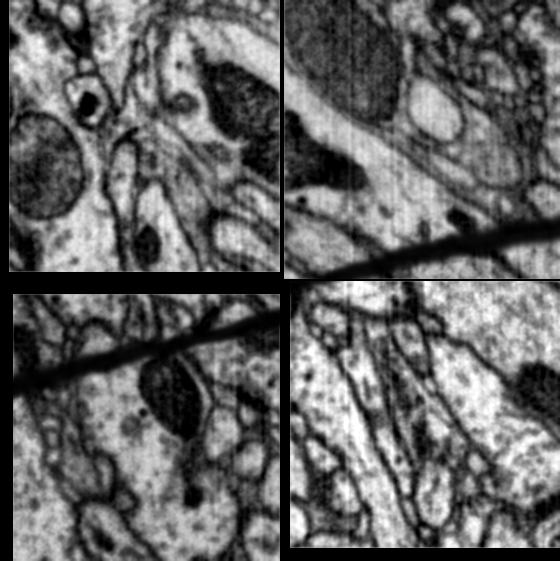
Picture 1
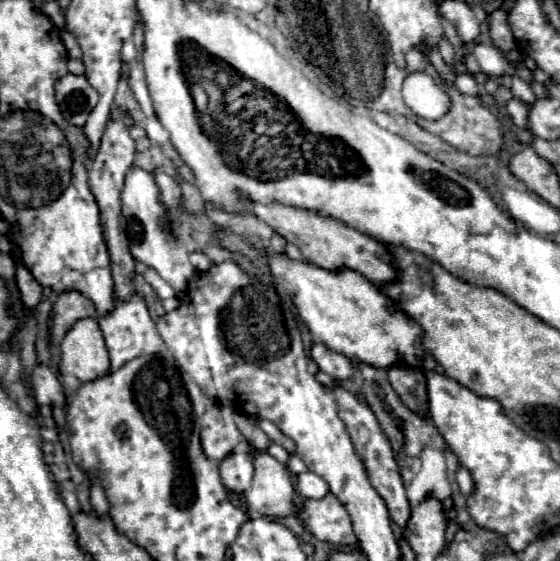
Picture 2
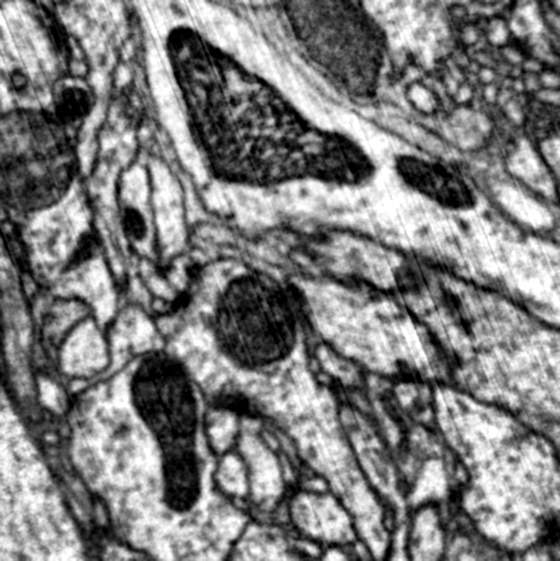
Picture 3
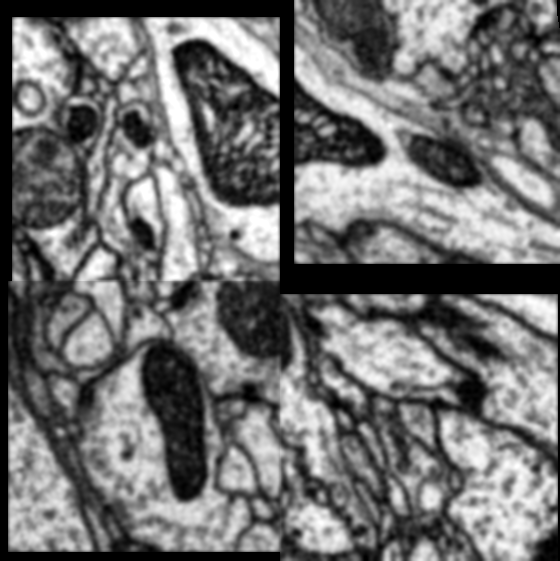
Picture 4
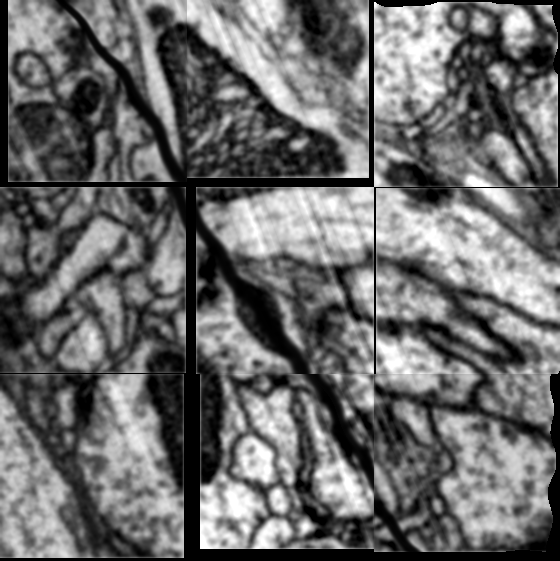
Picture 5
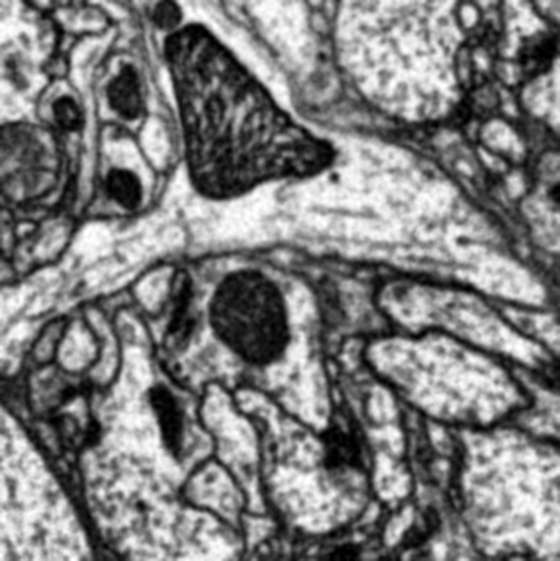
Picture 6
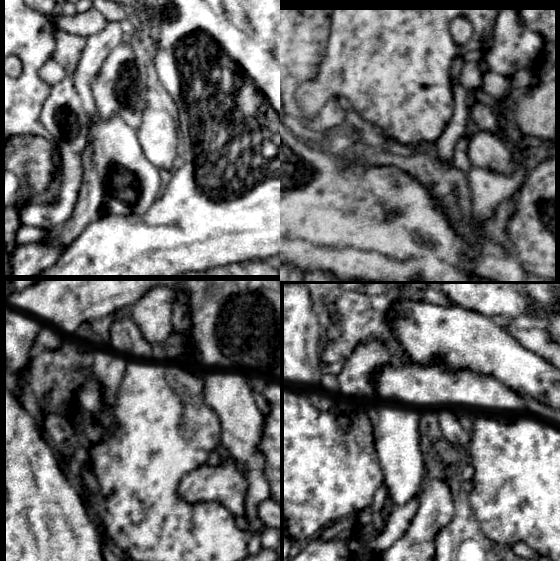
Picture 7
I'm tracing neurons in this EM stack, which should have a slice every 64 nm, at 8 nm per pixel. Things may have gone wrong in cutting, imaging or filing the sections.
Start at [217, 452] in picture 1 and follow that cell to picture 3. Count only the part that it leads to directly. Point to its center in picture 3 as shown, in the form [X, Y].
[221, 421]

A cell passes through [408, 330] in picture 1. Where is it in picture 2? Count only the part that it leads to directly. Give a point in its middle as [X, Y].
[409, 381]

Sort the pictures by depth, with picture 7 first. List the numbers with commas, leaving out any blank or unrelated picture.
7, 6, 5, 4, 3, 2, 1

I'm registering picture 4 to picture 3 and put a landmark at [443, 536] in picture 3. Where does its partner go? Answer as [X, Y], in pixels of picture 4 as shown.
[440, 549]

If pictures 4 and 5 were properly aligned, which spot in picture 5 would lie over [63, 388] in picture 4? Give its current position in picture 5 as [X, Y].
[56, 392]

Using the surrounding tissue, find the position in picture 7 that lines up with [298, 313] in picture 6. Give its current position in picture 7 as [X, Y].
[296, 334]

